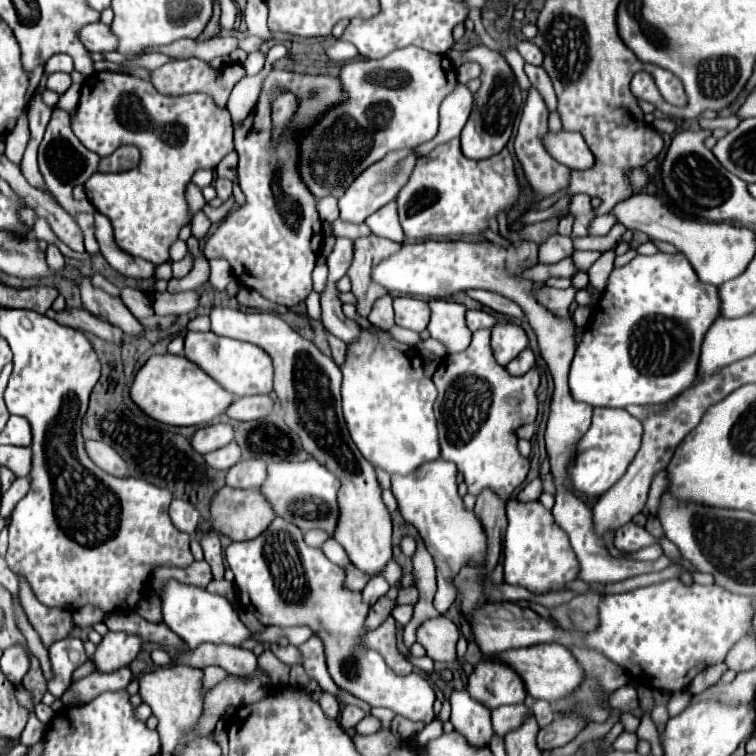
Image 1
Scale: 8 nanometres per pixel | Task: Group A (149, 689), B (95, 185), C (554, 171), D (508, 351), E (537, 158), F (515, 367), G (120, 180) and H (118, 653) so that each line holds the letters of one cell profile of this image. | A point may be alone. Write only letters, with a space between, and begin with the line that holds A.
A
B G
C E
D
F
H

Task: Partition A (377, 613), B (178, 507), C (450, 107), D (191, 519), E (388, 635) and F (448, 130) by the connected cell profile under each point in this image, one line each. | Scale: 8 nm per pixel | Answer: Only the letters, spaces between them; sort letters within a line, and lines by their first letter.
A
B D
C F
E

